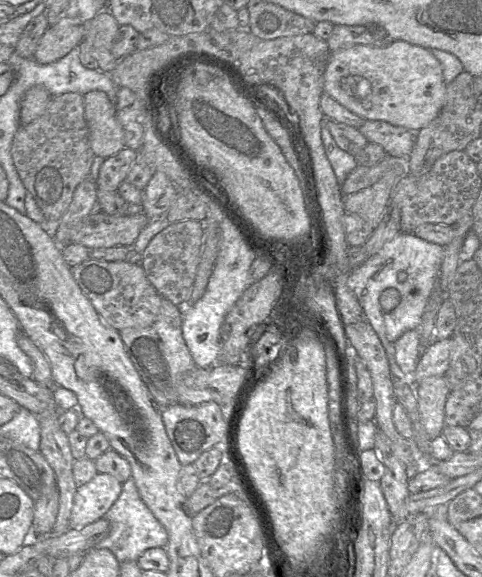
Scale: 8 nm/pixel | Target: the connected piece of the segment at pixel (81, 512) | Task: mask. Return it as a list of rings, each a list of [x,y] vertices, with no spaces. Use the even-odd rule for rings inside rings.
[[[98,473],[87,484],[77,488],[70,528],[80,530],[102,519],[120,496],[122,485],[115,477]]]

